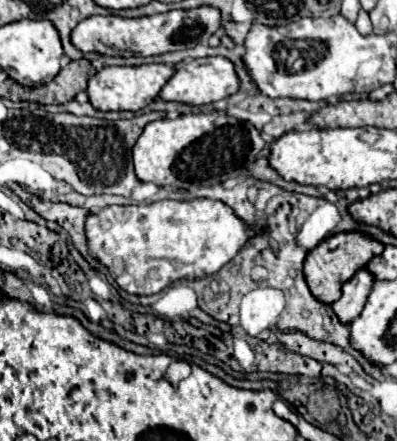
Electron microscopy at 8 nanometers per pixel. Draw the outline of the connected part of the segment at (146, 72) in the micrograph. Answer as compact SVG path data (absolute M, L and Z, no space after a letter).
M140 65L140 67L104 67L100 69L86 87L88 101L98 111L140 111L150 105L162 85L170 79L172 67L170 65Z

